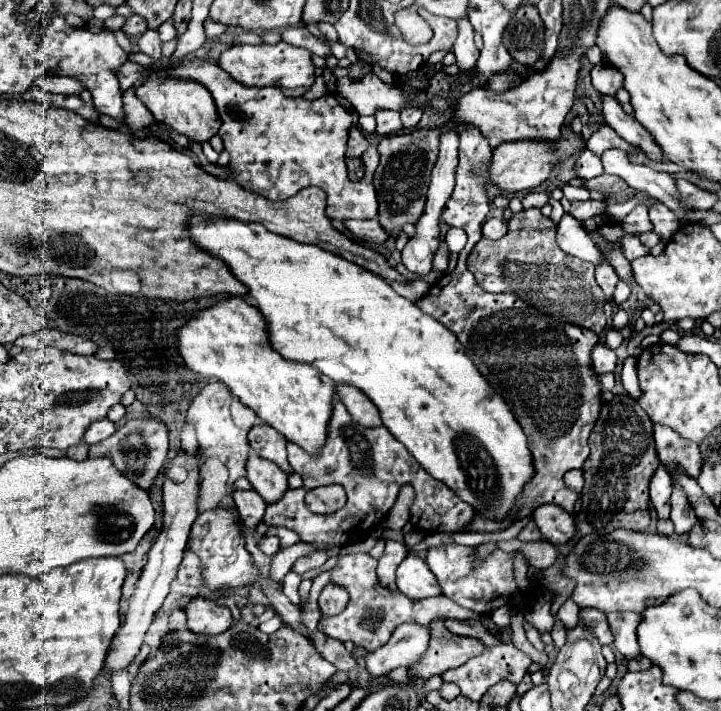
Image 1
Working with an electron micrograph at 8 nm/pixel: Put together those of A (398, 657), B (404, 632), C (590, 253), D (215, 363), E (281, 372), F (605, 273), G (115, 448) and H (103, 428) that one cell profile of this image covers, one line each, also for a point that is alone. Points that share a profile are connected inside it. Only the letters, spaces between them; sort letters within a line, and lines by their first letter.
A B
C
D E
F
G
H

